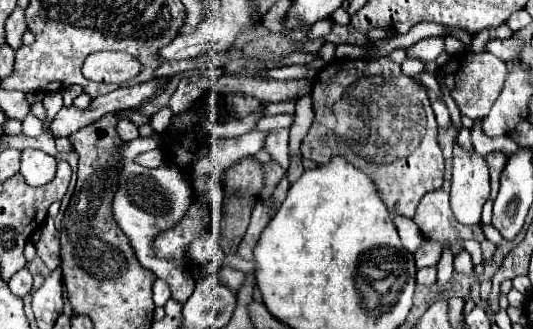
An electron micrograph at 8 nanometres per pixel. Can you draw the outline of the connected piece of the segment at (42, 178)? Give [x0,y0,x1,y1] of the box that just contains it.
[21,149,57,187]

